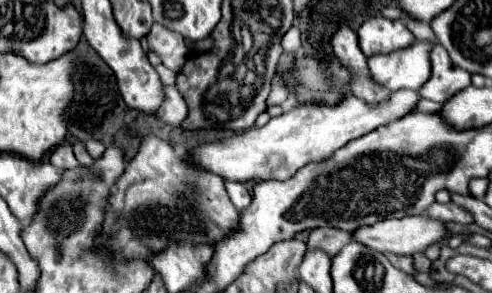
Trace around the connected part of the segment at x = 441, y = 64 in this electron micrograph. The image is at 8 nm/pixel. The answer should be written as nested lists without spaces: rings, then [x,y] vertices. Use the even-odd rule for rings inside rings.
[[[434,45],[430,51],[430,61],[432,61],[432,75],[418,91],[420,97],[442,103],[448,97],[452,97],[456,91],[470,85],[470,73],[456,67],[448,59],[448,53],[444,51],[444,47]]]

